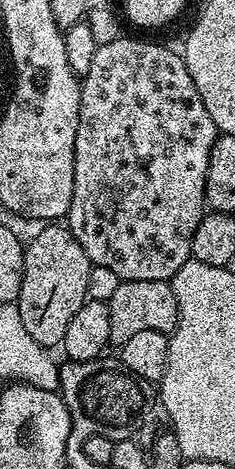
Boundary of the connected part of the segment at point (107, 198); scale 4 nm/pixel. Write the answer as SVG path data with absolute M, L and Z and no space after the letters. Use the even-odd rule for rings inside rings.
M121 34L117 40L98 44L95 59L91 61L91 70L81 80L81 101L79 102L79 130L75 130L75 158L73 159L73 181L75 190L71 194L71 206L67 217L67 227L71 234L83 246L90 265L107 267L122 280L167 280L172 281L174 274L192 257L192 239L200 220L207 213L205 203L205 178L207 162L211 154L211 146L219 133L215 122L211 122L211 114L207 114L207 106L203 106L203 98L199 98L199 90L195 90L195 82L185 65L184 55L180 51L172 52L153 40L136 40L133 36ZM105 124L109 124L109 132L113 136L105 136Z

